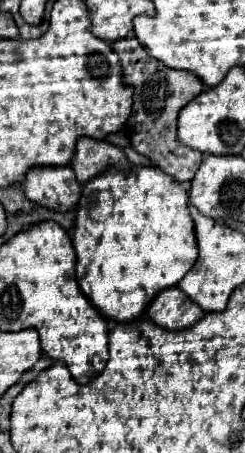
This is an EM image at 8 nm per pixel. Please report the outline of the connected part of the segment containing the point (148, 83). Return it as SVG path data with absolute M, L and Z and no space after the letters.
M162 67L162 75L150 75L146 79L130 79L134 83L134 105L132 115L126 125L128 139L132 147L146 155L154 165L158 165L166 175L174 177L178 183L190 181L194 177L194 171L198 171L198 163L202 163L202 153L182 145L178 141L176 129L178 129L178 113L186 103L190 103L194 97L198 97L204 89L202 81L188 73L188 71L176 71Z

